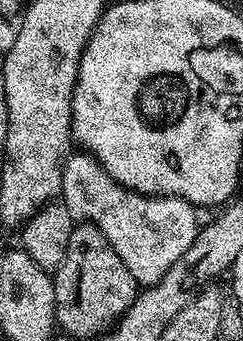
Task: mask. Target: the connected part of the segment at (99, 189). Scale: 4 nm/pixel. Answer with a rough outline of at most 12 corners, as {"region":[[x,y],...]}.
{"region":[[84,150],[60,199],[96,224],[138,285],[195,242],[194,205],[125,188]]}

